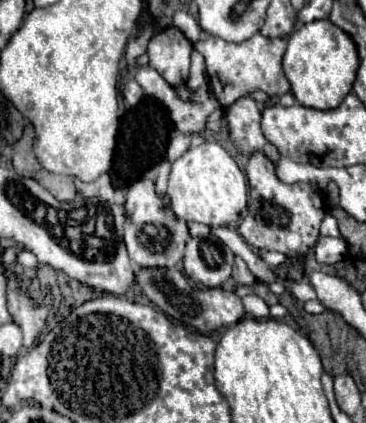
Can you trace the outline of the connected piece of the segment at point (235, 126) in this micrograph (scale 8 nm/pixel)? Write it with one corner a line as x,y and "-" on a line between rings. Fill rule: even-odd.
239,98
237,102
233,102
233,106
225,108
225,120
227,120
227,126
229,126
229,140
233,142
233,146
237,148
239,154
251,156
253,152
263,152
273,164
277,164
279,150
261,132
261,112
259,112
255,100

